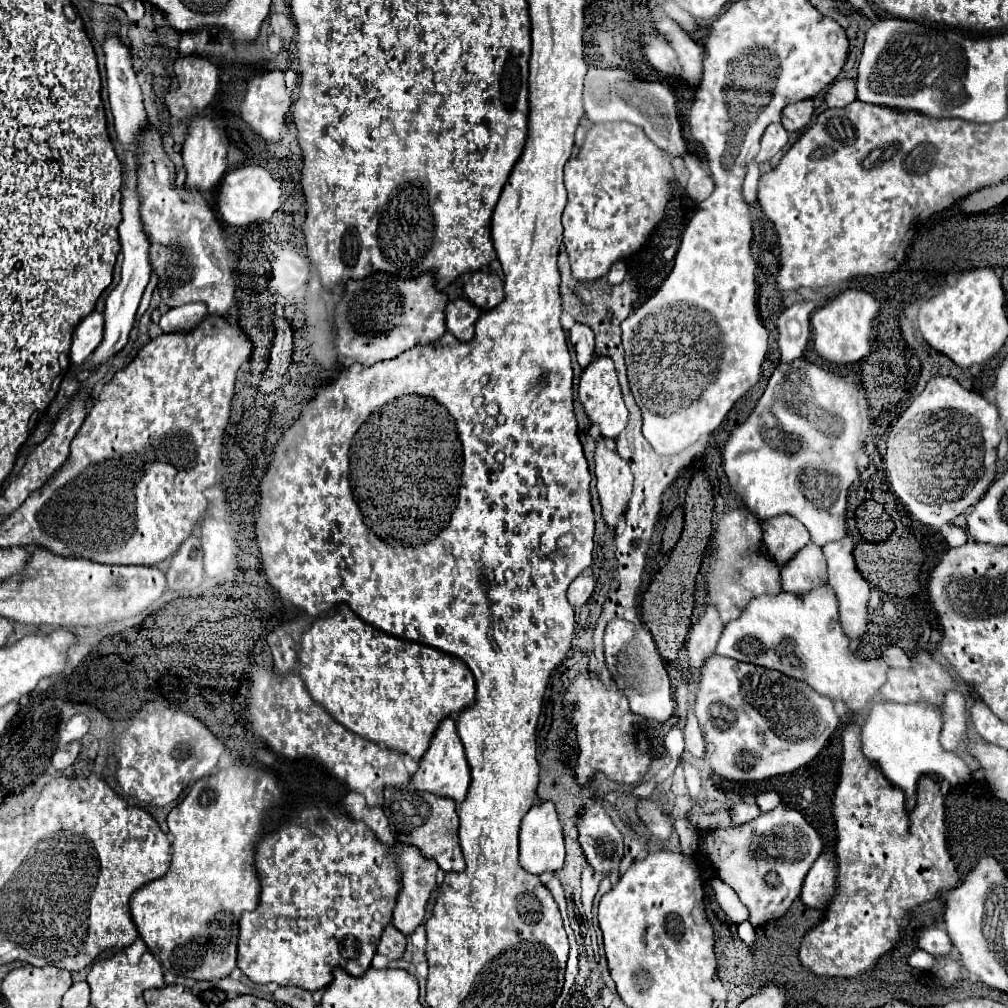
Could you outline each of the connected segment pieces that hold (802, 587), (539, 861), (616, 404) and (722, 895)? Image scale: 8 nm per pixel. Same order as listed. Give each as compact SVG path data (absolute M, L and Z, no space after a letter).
M808 543L782 567L782 587L788 593L804 593L828 583L826 557L822 547Z
M538 801L532 805L532 809L524 815L522 827L520 827L520 865L534 873L540 875L542 871L558 871L564 865L566 849L564 849L564 831L562 823L558 819L556 805L552 801Z
M596 357L592 363L588 363L588 367L582 373L580 379L580 403L584 405L584 411L588 413L592 423L600 425L600 433L604 437L616 437L628 423L628 409L624 405L622 393L620 393L620 385L618 385L618 377L616 377L616 369L614 369L614 361L610 357Z
M712 877L712 879L710 879L710 885L712 885L712 891L714 891L714 897L716 897L718 905L722 907L722 911L724 911L734 923L740 923L740 921L748 919L746 907L740 903L738 895L736 895L726 883L722 883L718 877Z

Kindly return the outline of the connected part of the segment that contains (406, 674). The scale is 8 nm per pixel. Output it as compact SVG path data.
M346 603L338 605L334 615L320 617L312 623L312 627L302 637L302 651L298 653L298 661L298 673L306 683L308 693L340 725L368 741L384 743L392 751L406 753L414 761L426 753L430 739L442 719L462 713L474 705L476 681L462 659L422 643L388 635L362 621Z

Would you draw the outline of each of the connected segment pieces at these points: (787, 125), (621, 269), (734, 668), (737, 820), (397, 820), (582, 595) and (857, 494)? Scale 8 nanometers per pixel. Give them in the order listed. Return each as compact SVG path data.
M802 99L796 101L792 105L786 105L782 111L782 125L786 131L800 131L812 117L814 107L812 107L812 99Z
M624 261L614 263L612 269L610 269L610 273L606 275L606 279L608 279L610 285L620 285L624 281L624 277L626 277L626 263Z
M712 653L700 667L694 713L704 735L706 761L715 774L730 781L764 781L770 777L794 773L816 759L839 726L832 701L818 695L806 683L766 667L722 657L718 653Z
M738 803L736 807L732 807L732 821L734 825L742 825L742 823L748 823L752 819L756 819L760 815L760 809L756 803L748 805L748 803Z
M390 787L384 791L382 805L390 829L396 835L398 843L418 847L426 857L436 859L442 871L464 871L464 857L458 841L458 813L456 801L438 797L432 793L422 793L416 789L396 789Z
M580 575L580 577L576 577L576 579L570 583L570 587L568 587L568 601L570 601L570 605L572 605L572 607L584 605L584 603L590 599L592 591L594 591L594 579L592 579L590 575Z
M954 377L930 379L888 435L882 425L874 425L872 431L868 467L852 483L848 495L848 521L862 541L882 543L902 527L902 511L940 529L980 501L996 477L998 407L980 393L964 389Z

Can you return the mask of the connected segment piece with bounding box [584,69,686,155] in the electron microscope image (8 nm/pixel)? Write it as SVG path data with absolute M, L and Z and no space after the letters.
M590 69L584 79L584 111L592 123L628 121L646 131L646 135L666 153L684 155L684 139L676 117L676 97L670 87L658 81L640 81L624 69Z

